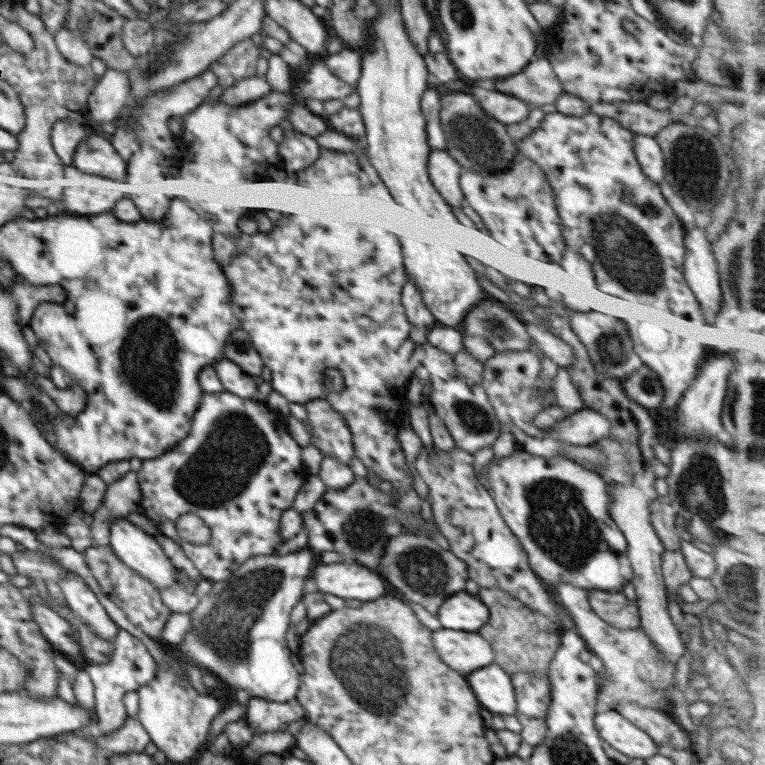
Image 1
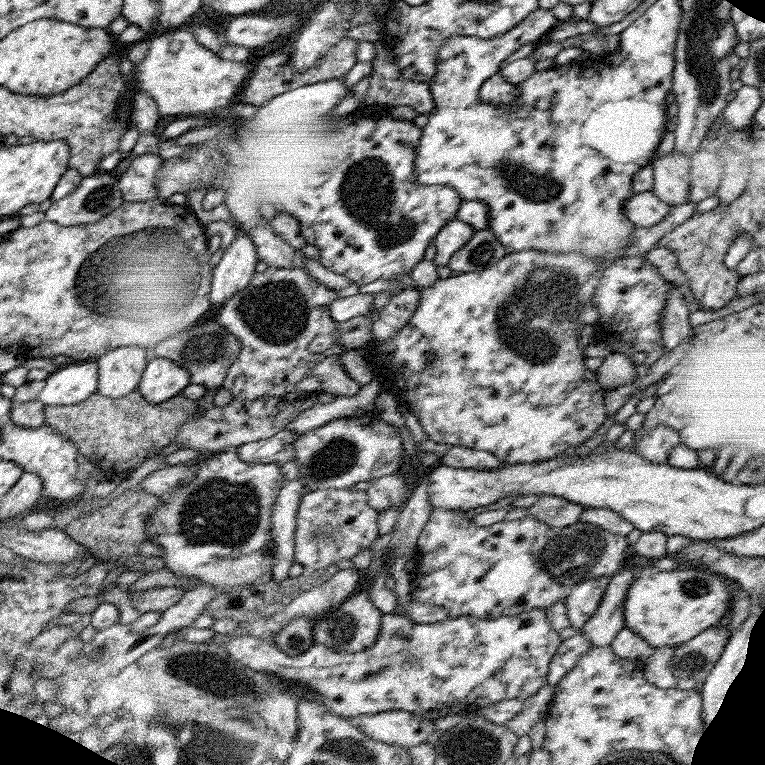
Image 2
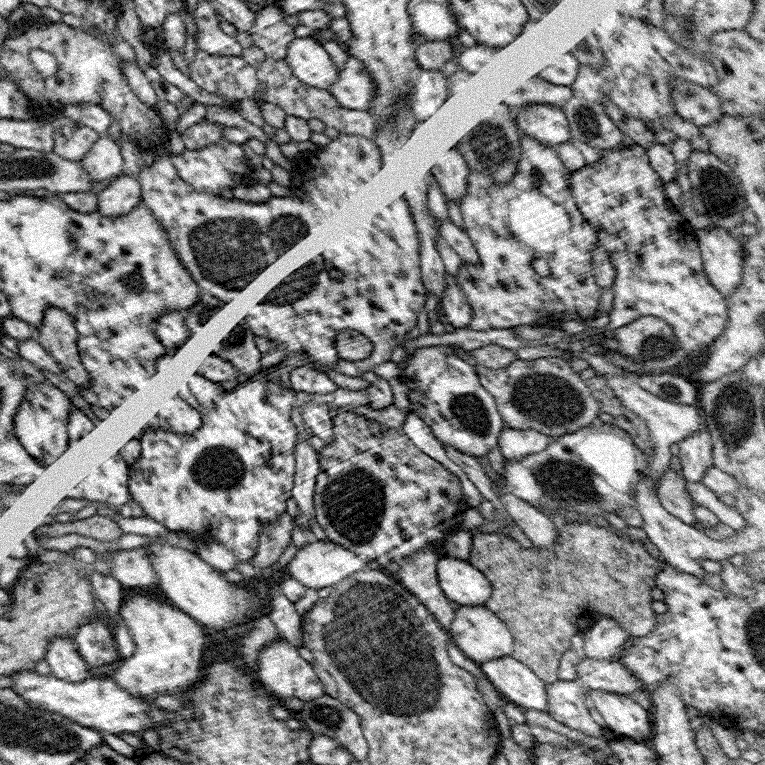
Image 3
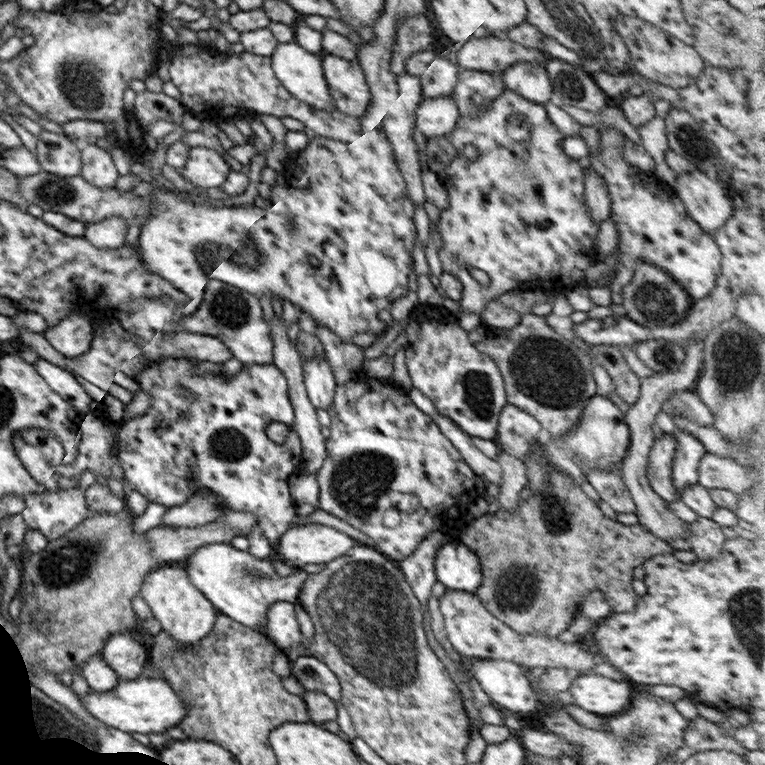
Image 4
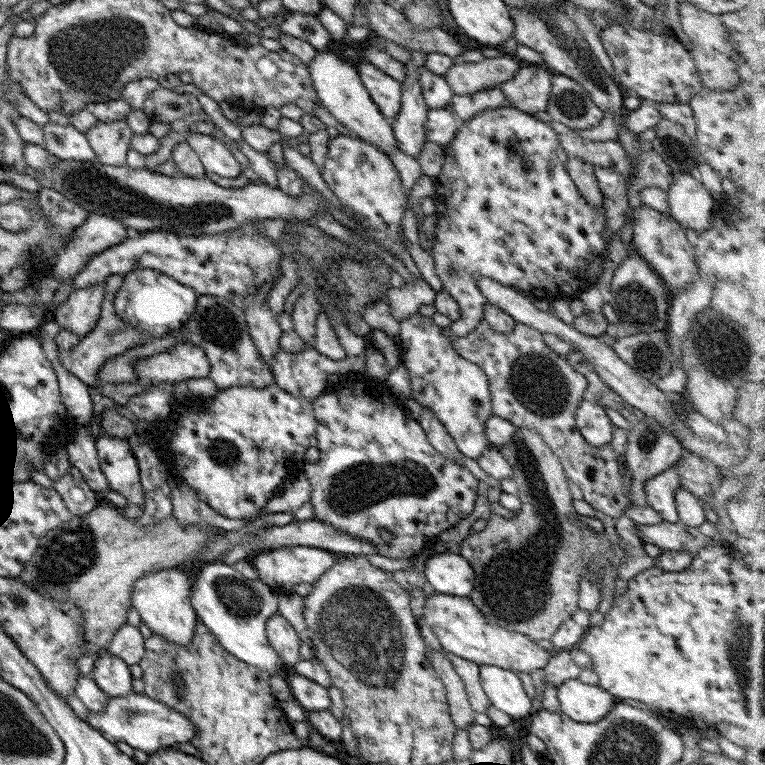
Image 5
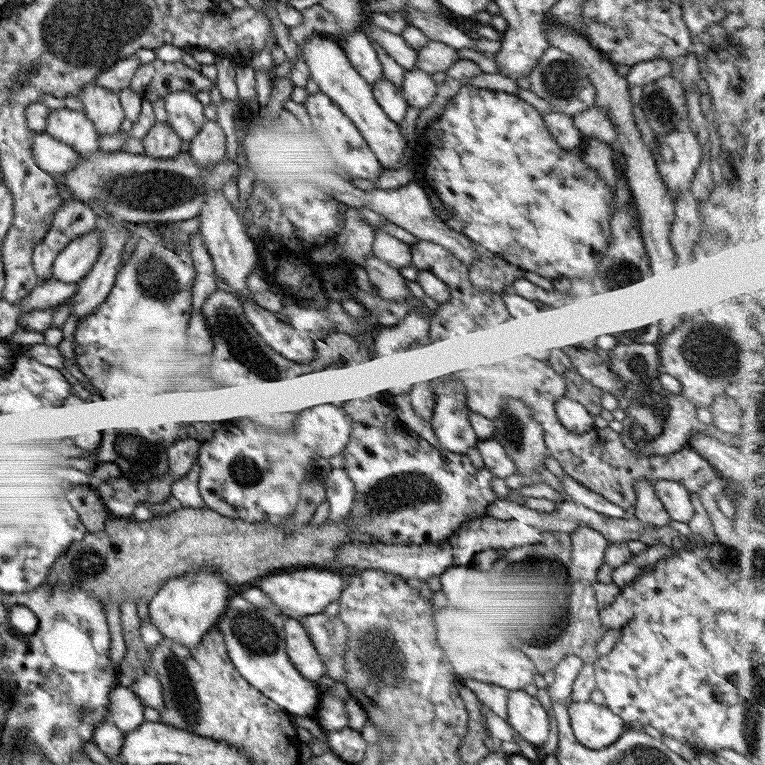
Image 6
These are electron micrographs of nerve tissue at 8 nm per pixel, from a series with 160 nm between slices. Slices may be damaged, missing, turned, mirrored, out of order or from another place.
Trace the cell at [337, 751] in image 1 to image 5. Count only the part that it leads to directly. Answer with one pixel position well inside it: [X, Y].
[314, 697]

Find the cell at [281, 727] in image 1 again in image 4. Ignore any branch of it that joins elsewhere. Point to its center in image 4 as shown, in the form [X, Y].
[282, 629]

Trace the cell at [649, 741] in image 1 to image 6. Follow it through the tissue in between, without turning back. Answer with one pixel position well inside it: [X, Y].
[595, 726]

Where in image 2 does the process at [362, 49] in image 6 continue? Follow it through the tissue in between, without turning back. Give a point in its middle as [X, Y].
[654, 446]

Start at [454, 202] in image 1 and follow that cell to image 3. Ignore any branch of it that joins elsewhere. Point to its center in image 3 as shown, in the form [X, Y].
[449, 167]

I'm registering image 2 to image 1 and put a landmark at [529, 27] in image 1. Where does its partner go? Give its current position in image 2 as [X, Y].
[651, 643]

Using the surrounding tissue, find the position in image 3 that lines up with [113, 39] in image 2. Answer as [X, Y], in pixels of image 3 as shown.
[143, 752]

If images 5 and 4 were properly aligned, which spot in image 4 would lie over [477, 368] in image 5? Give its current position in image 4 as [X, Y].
[480, 354]

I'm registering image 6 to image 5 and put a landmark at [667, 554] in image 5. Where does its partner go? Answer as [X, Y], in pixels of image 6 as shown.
[659, 556]

